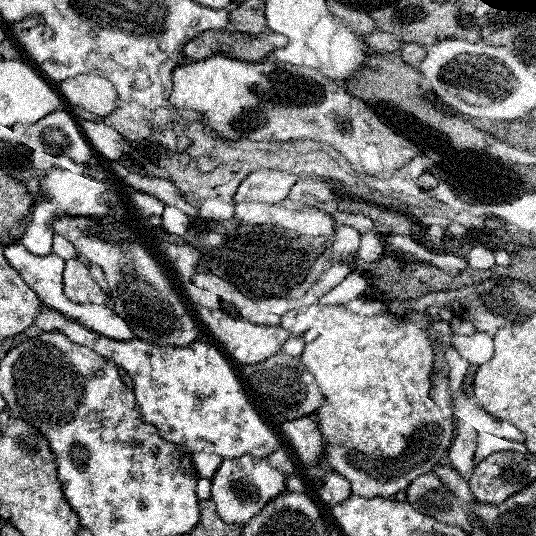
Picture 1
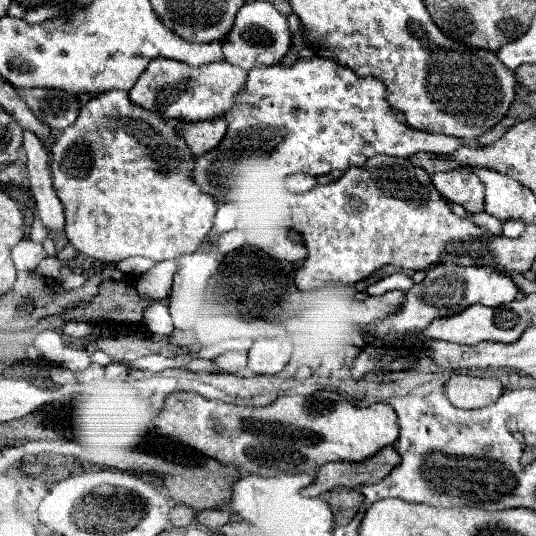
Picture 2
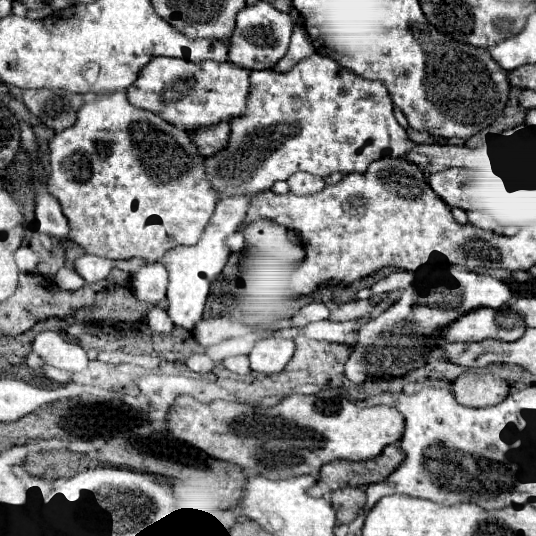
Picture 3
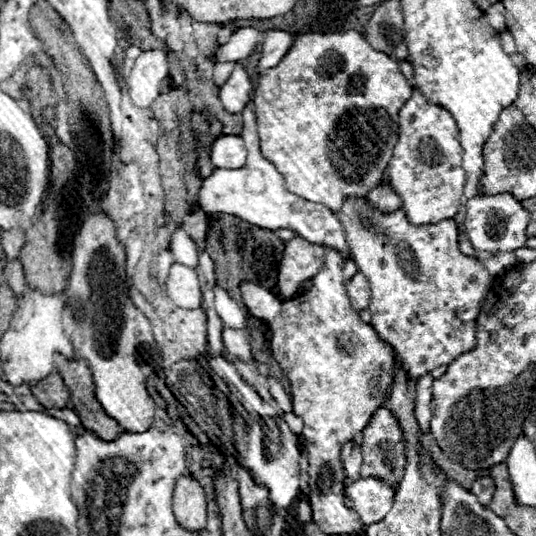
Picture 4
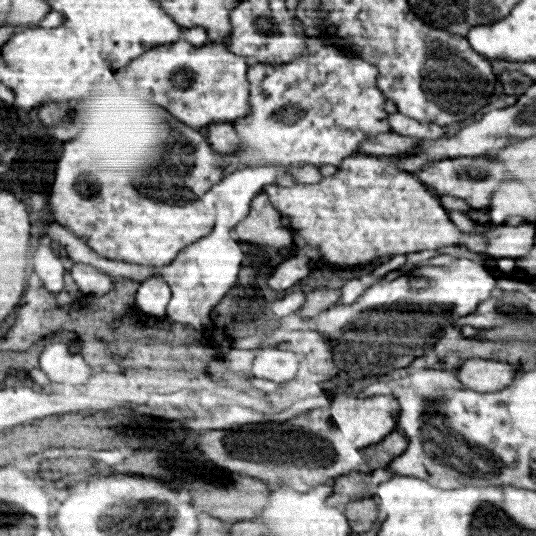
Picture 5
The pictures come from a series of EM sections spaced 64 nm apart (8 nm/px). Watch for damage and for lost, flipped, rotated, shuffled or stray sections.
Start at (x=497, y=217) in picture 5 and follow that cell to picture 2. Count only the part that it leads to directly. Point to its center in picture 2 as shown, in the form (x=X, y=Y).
(x=506, y=198)

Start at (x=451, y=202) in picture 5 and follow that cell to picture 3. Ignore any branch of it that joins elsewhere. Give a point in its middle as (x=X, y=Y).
(x=481, y=220)

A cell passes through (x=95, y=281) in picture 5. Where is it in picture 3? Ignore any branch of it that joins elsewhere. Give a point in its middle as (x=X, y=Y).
(x=94, y=269)

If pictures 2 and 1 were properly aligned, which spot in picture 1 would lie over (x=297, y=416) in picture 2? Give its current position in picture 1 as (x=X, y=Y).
(x=261, y=117)

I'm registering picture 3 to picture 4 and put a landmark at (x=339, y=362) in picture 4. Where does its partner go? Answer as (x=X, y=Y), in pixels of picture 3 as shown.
(x=373, y=215)

